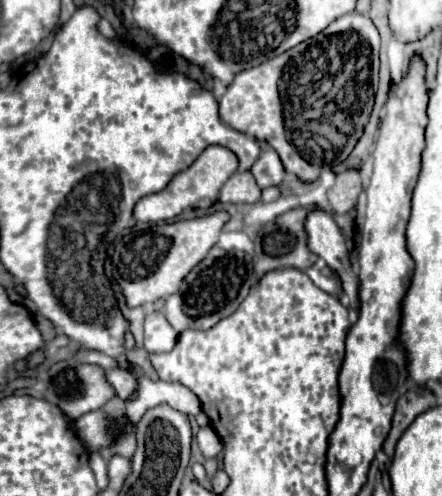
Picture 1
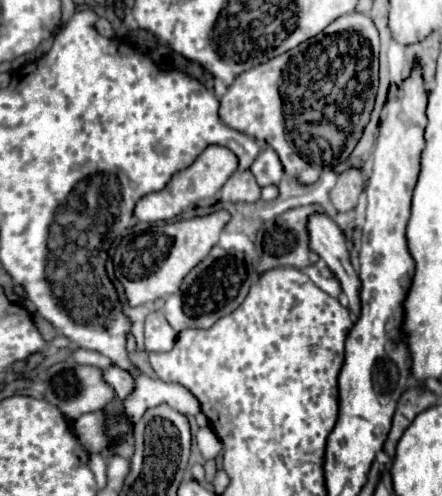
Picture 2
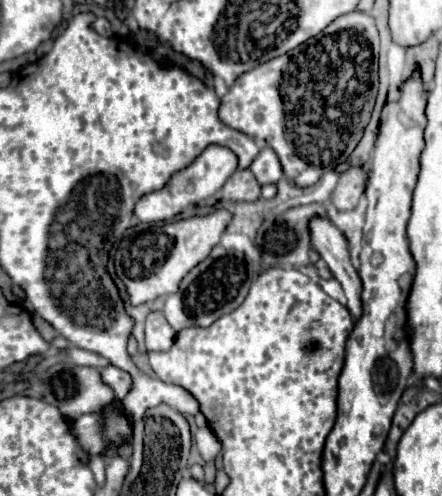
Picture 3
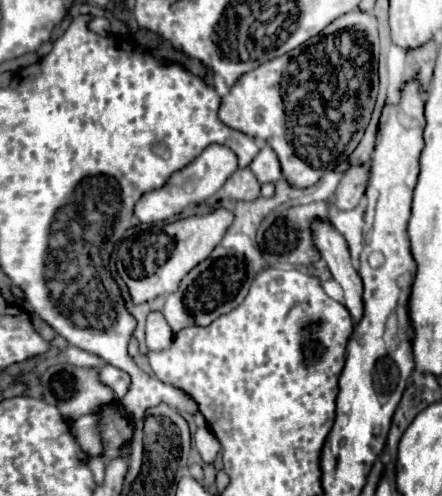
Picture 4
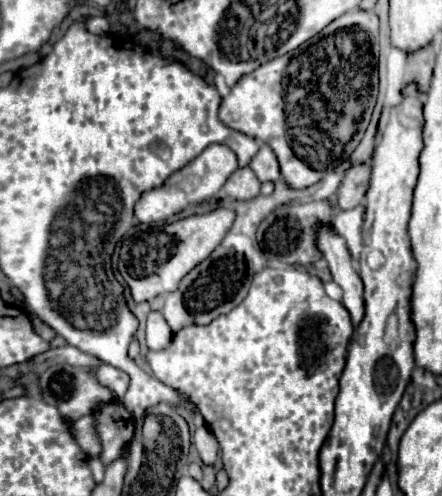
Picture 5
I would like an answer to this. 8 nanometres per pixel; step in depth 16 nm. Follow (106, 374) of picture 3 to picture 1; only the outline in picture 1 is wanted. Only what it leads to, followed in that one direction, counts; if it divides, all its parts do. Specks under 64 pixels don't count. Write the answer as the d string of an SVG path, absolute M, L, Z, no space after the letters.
M110 368L106 370L106 380L114 386L116 394L126 400L134 390L136 390L136 380L134 376L128 372L128 370L122 370L122 368Z

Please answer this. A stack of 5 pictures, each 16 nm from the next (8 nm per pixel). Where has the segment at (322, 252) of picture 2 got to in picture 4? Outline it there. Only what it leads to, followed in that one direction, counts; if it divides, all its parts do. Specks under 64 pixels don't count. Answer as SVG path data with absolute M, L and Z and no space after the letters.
M316 222L314 246L322 254L322 258L328 262L328 268L334 280L342 286L344 306L348 308L352 322L358 324L360 316L364 316L364 302L362 302L364 286L360 284L358 272L352 268L346 240L338 234L338 230L330 222Z

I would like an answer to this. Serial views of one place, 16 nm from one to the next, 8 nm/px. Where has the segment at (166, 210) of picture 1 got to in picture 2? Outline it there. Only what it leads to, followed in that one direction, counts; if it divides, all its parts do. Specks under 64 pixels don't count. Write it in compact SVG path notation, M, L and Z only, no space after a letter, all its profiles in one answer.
M208 146L188 168L176 172L172 176L172 180L158 192L146 194L136 202L134 208L134 216L140 222L160 222L160 220L172 220L174 216L178 216L186 206L196 204L200 200L212 198L218 194L218 190L224 186L224 182L228 180L228 176L232 176L232 172L236 172L238 168L238 158L232 150L228 150L226 146Z

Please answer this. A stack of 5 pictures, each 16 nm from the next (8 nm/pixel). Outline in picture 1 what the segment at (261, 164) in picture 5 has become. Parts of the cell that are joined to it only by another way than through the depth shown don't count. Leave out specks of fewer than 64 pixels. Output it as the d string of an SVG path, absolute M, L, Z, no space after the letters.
M266 148L266 150L258 156L256 164L254 164L250 170L252 170L252 174L254 174L254 178L256 178L256 182L258 182L260 188L276 186L276 184L280 184L282 178L286 176L282 162L280 162L278 154L276 154L272 148Z

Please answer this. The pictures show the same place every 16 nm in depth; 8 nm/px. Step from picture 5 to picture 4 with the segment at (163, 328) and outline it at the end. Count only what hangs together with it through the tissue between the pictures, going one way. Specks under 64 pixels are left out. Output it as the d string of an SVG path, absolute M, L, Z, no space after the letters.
M150 312L146 320L146 346L148 350L164 350L172 342L174 332L168 328L162 312Z

